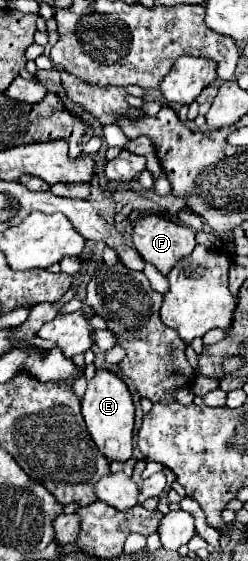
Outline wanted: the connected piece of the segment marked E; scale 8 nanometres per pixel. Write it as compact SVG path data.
M98 370L88 382L82 398L82 416L96 448L116 462L126 462L132 456L132 430L134 430L134 404L126 384L108 370Z

